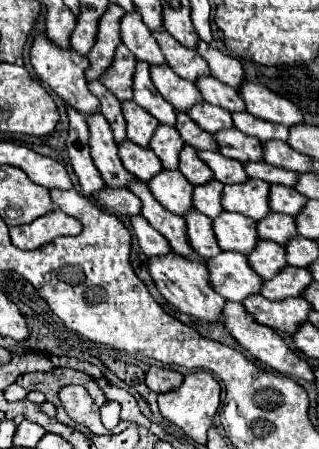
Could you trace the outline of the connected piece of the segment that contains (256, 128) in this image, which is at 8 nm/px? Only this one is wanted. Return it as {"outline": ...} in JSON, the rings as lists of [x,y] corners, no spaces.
{"outline":[[[236,112],[236,114],[232,114],[232,118],[234,118],[234,126],[240,132],[244,132],[248,136],[254,136],[254,138],[258,138],[262,142],[268,142],[268,140],[282,140],[282,142],[286,142],[286,138],[290,134],[286,126],[254,118],[248,112]]]}

